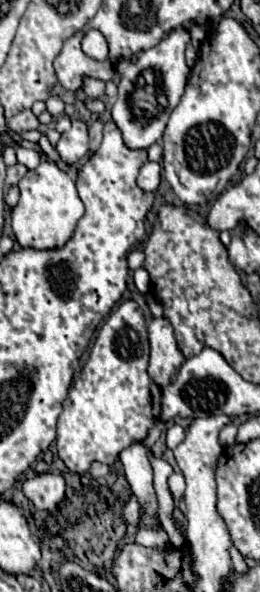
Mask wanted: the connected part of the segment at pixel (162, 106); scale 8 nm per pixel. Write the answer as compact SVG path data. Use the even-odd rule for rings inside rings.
M182 26L168 32L168 38L160 40L154 48L144 50L138 62L134 64L130 64L128 60L120 62L118 72L122 74L122 80L118 84L118 98L112 108L112 118L122 130L128 146L150 148L162 136L164 126L168 122L168 114L180 102L190 74L190 68L186 66L184 60L184 50L188 42L190 42L190 28ZM146 88L148 88L148 96L146 96Z

